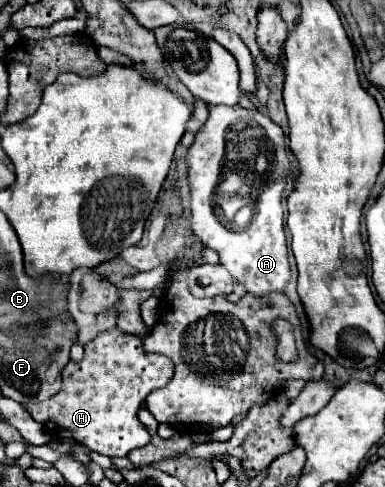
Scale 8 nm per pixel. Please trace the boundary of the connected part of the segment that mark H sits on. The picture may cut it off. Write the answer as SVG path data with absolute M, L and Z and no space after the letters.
M112 327L84 345L82 361L68 361L62 371L62 389L52 399L22 407L50 433L58 433L58 439L74 439L100 455L126 457L128 451L148 445L150 435L138 421L138 409L146 395L164 387L172 375L174 363L168 357L146 353L142 337Z

